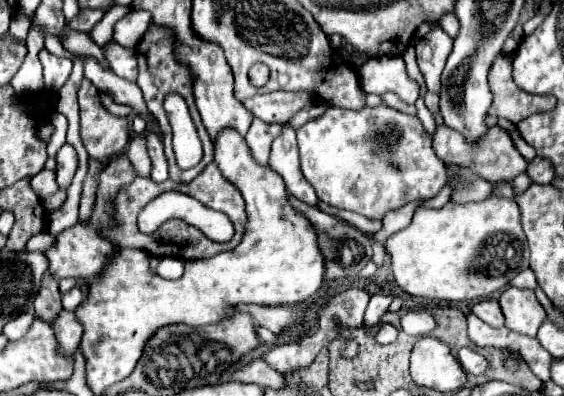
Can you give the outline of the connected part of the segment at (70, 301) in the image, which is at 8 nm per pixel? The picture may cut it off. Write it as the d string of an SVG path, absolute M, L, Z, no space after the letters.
M78 288L68 290L68 292L62 296L62 306L64 306L64 310L74 310L74 306L78 306L82 298L84 298L84 294L82 294Z

